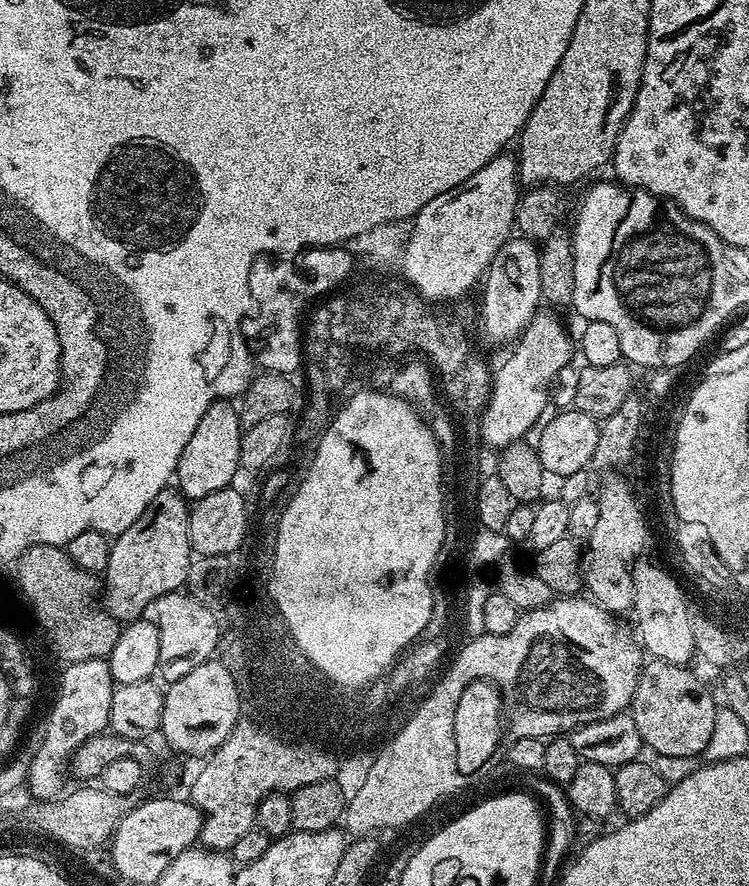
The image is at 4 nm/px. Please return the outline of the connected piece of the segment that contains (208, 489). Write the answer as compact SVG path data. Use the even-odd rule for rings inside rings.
M228 402L211 404L202 414L202 422L190 434L190 442L186 442L186 450L178 458L175 487L181 496L189 502L195 502L206 498L208 494L220 491L233 483L236 472L240 468L239 446L242 433L240 413ZM177 484L177 485L176 485Z

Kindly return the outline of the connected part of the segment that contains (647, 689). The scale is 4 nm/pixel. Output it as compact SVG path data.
M649 659L640 669L630 714L634 718L634 726L638 726L638 734L642 734L645 745L649 749L652 747L656 756L696 758L711 740L713 743L718 732L718 700L710 691L709 685L699 681L691 667L671 664L665 660Z

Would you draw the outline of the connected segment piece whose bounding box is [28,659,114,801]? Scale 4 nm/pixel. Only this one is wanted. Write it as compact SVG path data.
M107 659L103 660L91 660L90 662L74 662L73 664L67 665L63 669L65 672L60 676L60 689L56 692L56 701L52 704L52 709L48 712L48 721L44 724L44 737L40 740L40 745L36 748L36 753L32 756L32 761L28 764L28 788L33 792L32 796L35 797L37 801L46 801L57 799L65 791L64 787L64 772L66 776L66 769L69 767L72 755L78 750L78 746L82 746L82 742L86 742L91 738L91 736L101 735L108 728L108 719L110 718L110 702L112 701L112 690L114 687L114 681L110 670L108 669Z

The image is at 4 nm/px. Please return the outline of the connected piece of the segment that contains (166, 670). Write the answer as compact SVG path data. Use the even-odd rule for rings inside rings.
M187 590L162 594L162 598L158 598L154 605L155 612L154 622L158 626L158 676L161 681L186 678L190 670L215 657L216 647L220 643L218 616Z

